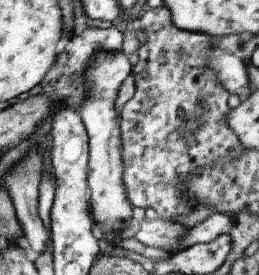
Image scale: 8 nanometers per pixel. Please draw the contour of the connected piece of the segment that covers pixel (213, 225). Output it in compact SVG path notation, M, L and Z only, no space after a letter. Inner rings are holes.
M213 212L202 222L195 224L186 231L186 235L180 241L180 250L193 244L210 242L218 235L228 234L233 221L226 213Z

